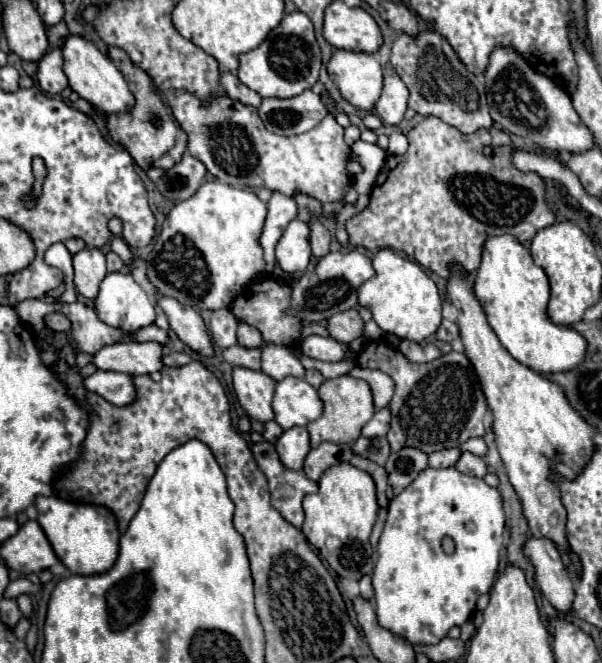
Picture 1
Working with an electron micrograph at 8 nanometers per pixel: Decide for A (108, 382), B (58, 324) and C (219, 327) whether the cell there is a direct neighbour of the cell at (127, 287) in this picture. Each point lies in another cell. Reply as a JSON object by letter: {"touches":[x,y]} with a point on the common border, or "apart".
{"A":"apart","B":"apart","C":"apart"}

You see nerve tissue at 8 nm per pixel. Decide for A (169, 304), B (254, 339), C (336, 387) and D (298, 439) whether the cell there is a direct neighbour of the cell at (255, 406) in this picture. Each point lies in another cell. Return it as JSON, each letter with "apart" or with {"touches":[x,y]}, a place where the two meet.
{"A":"apart","B":"apart","C":"apart","D":"apart"}

